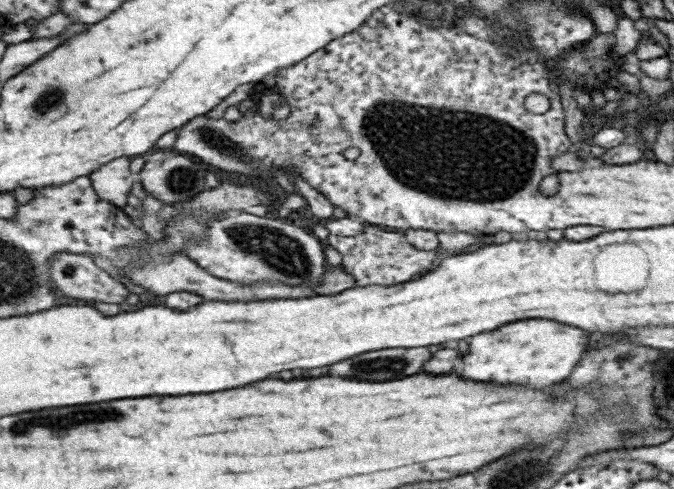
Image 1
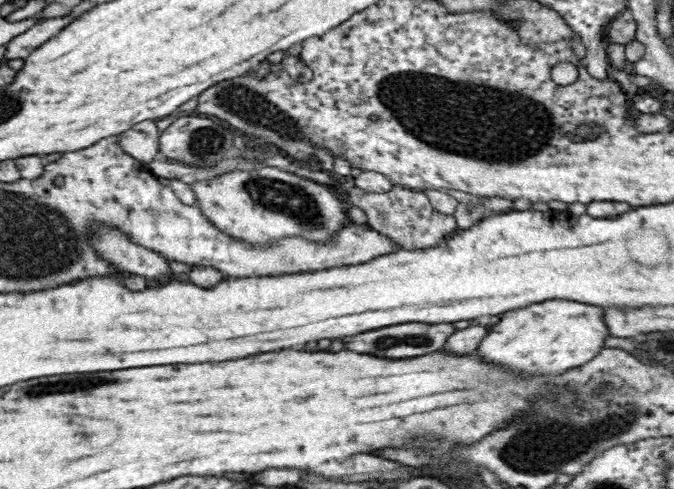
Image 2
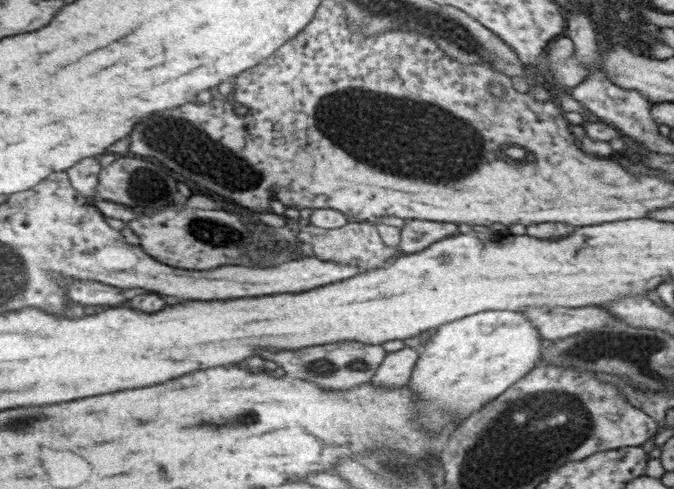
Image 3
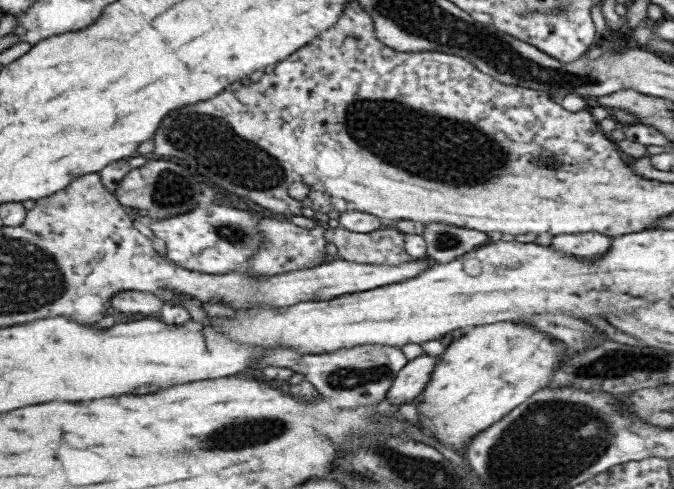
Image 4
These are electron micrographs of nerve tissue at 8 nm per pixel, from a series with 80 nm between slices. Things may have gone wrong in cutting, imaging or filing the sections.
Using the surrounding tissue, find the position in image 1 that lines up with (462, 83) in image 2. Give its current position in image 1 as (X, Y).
(439, 112)

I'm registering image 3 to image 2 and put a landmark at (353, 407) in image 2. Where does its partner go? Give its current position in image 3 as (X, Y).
(305, 433)

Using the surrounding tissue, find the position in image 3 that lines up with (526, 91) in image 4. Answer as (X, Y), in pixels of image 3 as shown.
(487, 76)

